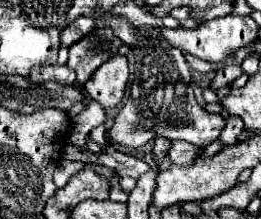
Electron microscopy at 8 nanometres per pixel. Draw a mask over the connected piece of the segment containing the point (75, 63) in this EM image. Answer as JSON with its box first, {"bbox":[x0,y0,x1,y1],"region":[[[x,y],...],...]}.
{"bbox":[66,26,122,84],"region":[[[110,26],[94,28],[82,40],[70,46],[70,58],[66,66],[72,68],[76,72],[76,80],[84,84],[98,66],[118,54],[120,46],[122,40],[114,34]]]}

